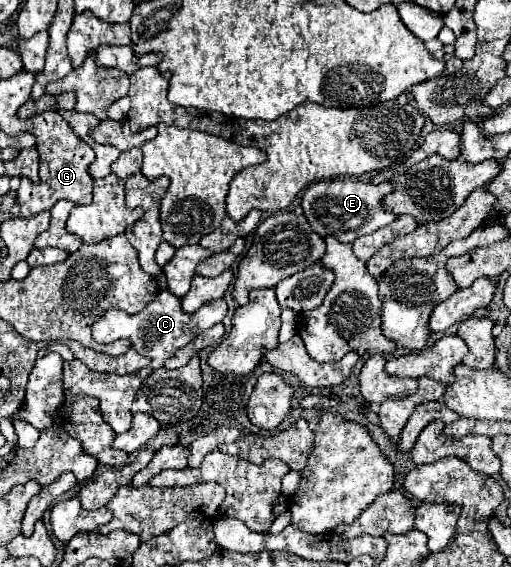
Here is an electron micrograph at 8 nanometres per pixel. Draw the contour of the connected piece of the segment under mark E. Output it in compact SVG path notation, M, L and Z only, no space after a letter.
M334 179L334 181L318 181L310 185L302 197L302 209L306 219L312 223L312 229L320 237L336 237L342 243L352 243L362 235L370 235L380 227L390 225L396 215L388 213L382 207L382 199L392 193L392 183L364 183L358 179Z

